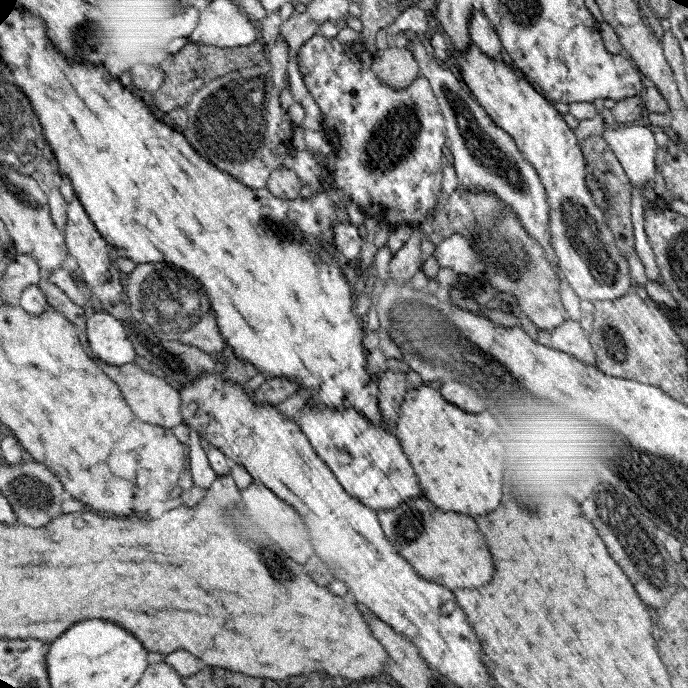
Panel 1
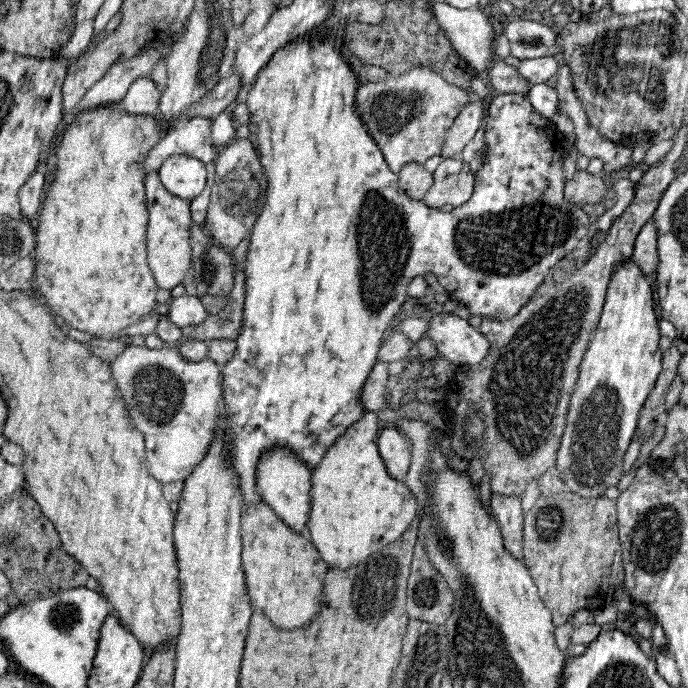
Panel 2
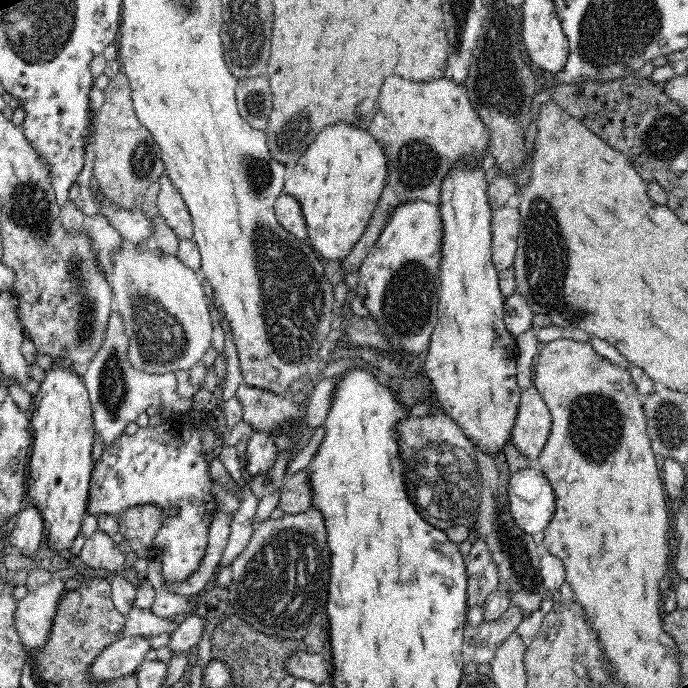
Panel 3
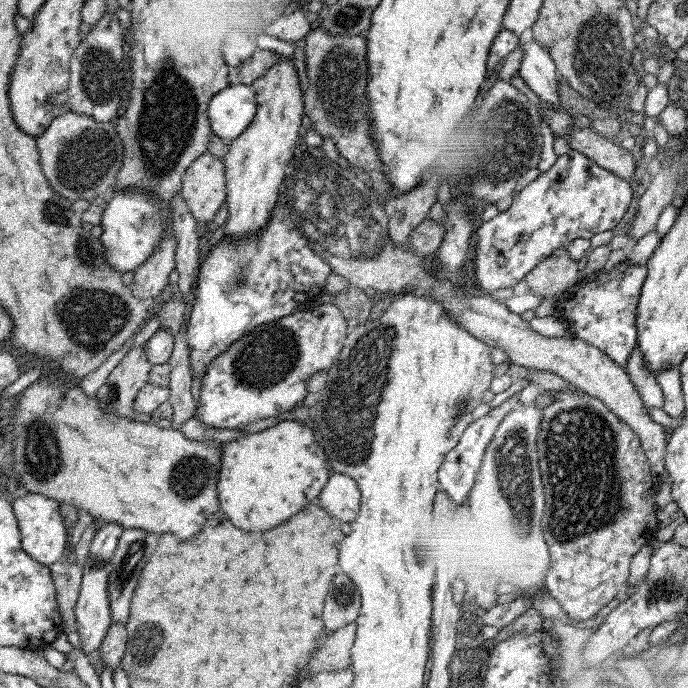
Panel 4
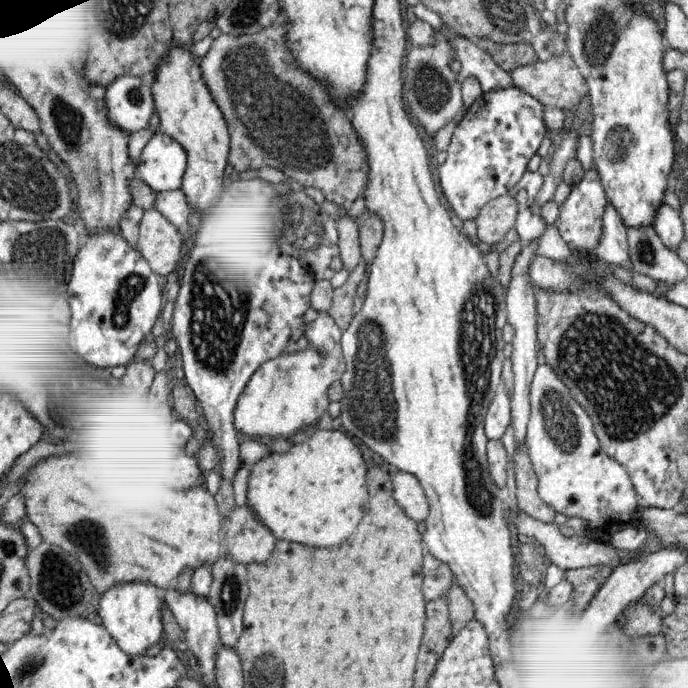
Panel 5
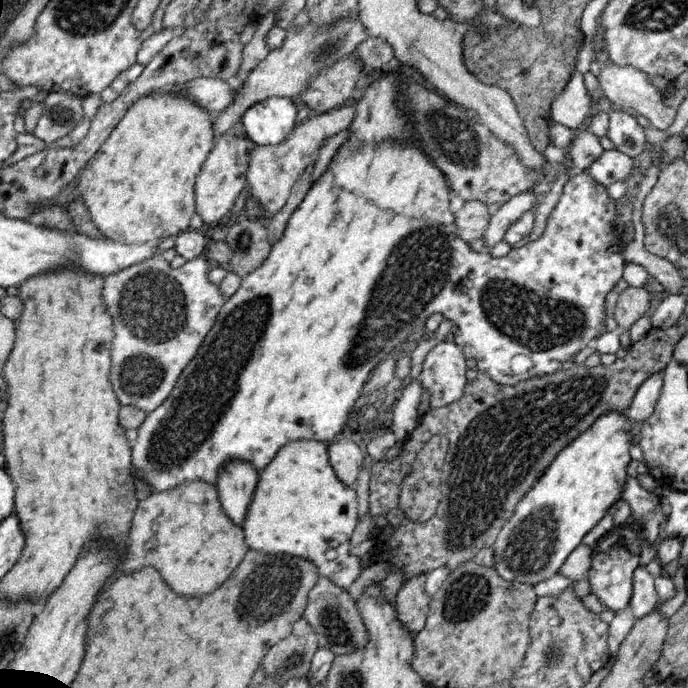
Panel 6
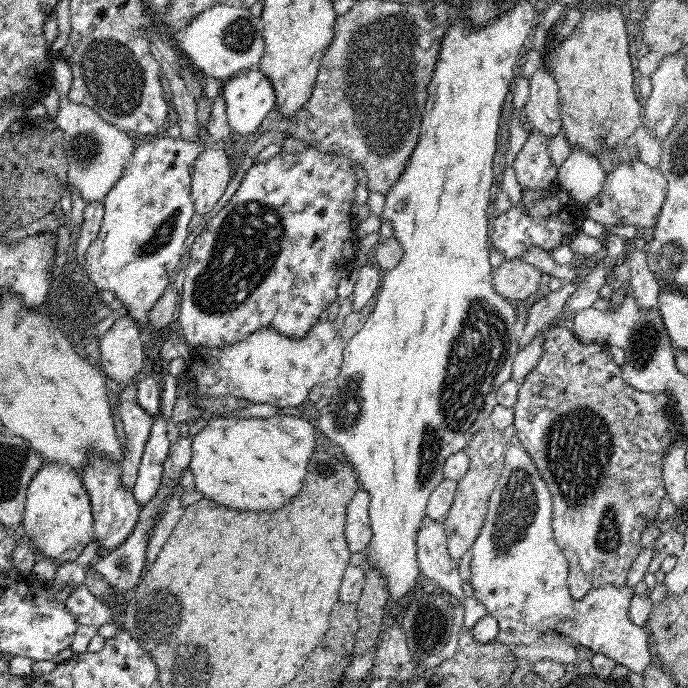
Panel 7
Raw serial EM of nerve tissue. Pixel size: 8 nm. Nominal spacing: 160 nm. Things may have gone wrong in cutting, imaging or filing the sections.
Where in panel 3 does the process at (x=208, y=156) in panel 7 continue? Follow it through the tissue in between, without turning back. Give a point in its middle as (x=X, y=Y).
(x=531, y=426)

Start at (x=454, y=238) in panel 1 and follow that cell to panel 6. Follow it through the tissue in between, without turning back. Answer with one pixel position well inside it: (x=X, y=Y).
(x=444, y=372)

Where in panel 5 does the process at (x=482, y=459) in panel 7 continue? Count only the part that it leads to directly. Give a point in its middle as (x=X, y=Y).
(x=528, y=501)

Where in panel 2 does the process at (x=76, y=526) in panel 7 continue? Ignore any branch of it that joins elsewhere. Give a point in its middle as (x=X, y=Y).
(x=122, y=658)

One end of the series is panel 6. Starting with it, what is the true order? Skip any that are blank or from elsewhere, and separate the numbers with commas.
6, 2, 1, 3, 4, 5, 7

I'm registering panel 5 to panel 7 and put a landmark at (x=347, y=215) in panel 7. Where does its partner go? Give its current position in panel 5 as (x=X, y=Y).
(x=301, y=222)

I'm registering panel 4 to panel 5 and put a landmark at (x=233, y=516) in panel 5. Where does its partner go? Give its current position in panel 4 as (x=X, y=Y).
(x=179, y=465)

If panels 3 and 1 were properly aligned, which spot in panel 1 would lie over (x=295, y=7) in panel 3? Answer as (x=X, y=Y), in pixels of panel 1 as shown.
(x=595, y=574)

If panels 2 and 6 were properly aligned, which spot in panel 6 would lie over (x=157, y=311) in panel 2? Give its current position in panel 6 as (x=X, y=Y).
(x=186, y=238)

